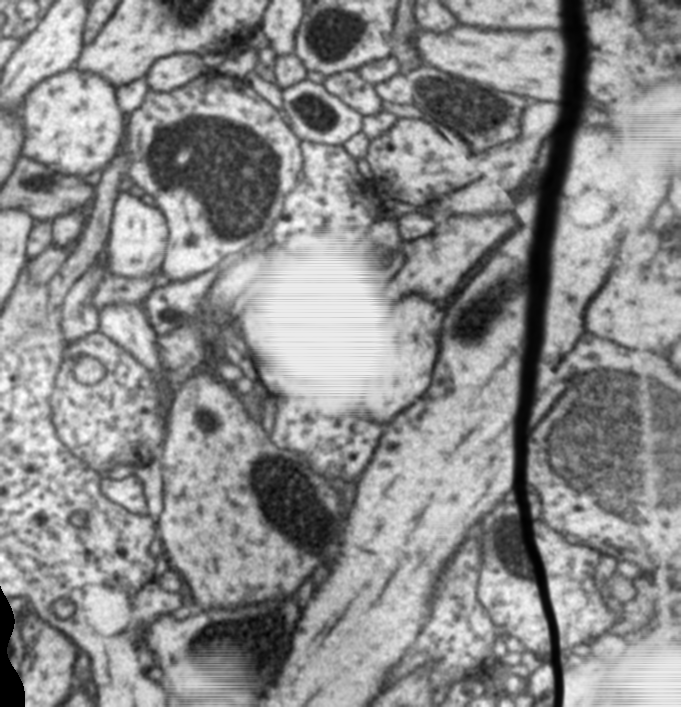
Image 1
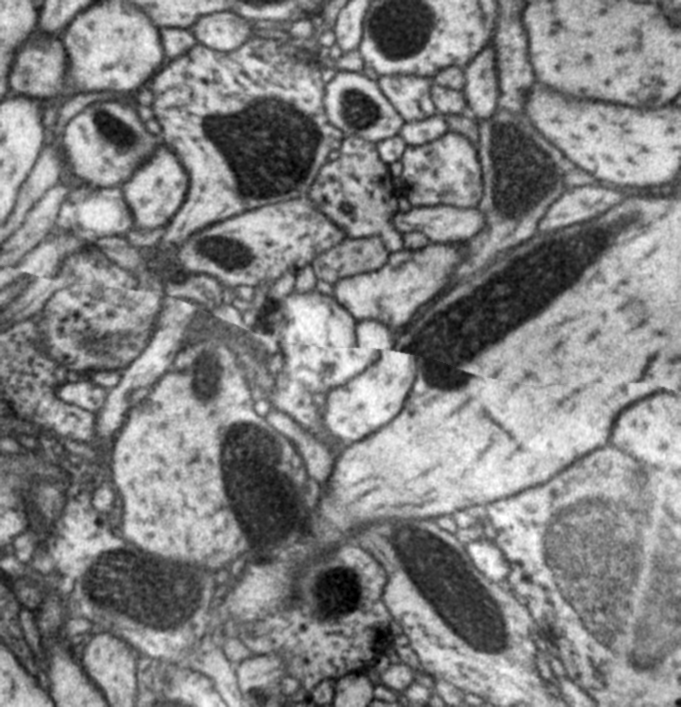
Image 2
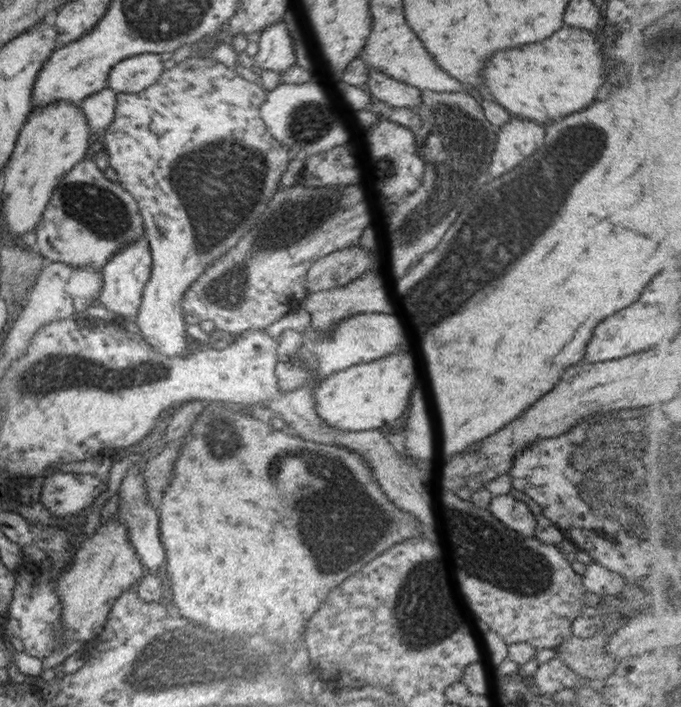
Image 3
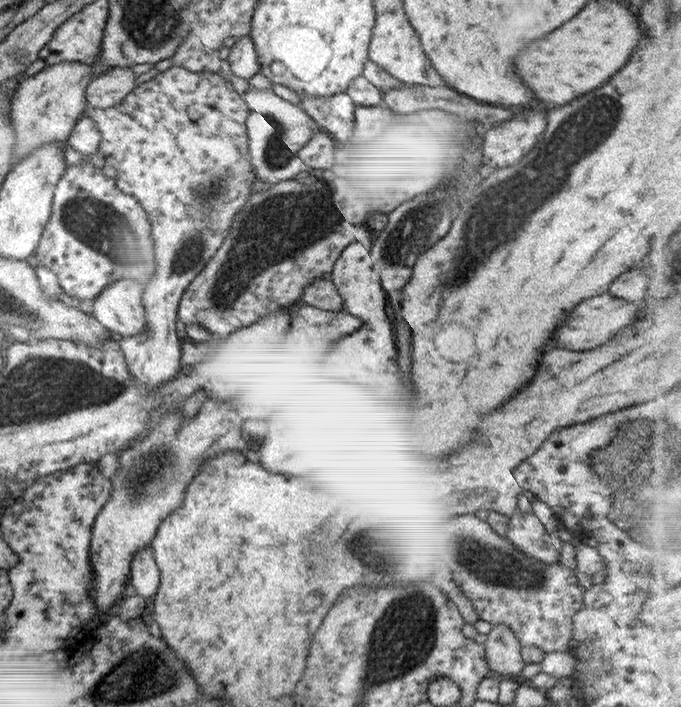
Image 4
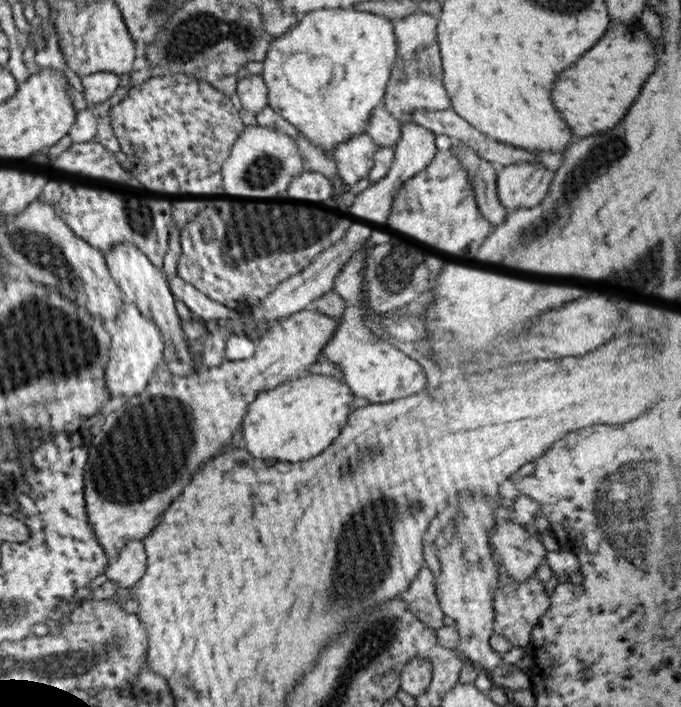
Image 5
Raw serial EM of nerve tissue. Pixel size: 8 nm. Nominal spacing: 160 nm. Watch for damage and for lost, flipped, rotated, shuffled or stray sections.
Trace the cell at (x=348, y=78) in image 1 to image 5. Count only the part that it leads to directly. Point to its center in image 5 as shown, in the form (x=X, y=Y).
(x=354, y=157)

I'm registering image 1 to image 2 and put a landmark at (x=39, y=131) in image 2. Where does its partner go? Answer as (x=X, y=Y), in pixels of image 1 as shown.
(x=17, y=245)

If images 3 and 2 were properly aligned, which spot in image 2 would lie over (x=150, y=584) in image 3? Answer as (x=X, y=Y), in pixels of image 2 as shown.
(x=93, y=498)

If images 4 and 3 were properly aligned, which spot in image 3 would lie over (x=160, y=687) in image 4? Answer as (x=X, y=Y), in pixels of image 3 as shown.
(x=168, y=679)

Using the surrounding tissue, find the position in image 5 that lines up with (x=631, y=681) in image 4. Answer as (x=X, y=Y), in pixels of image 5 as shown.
(x=605, y=675)

